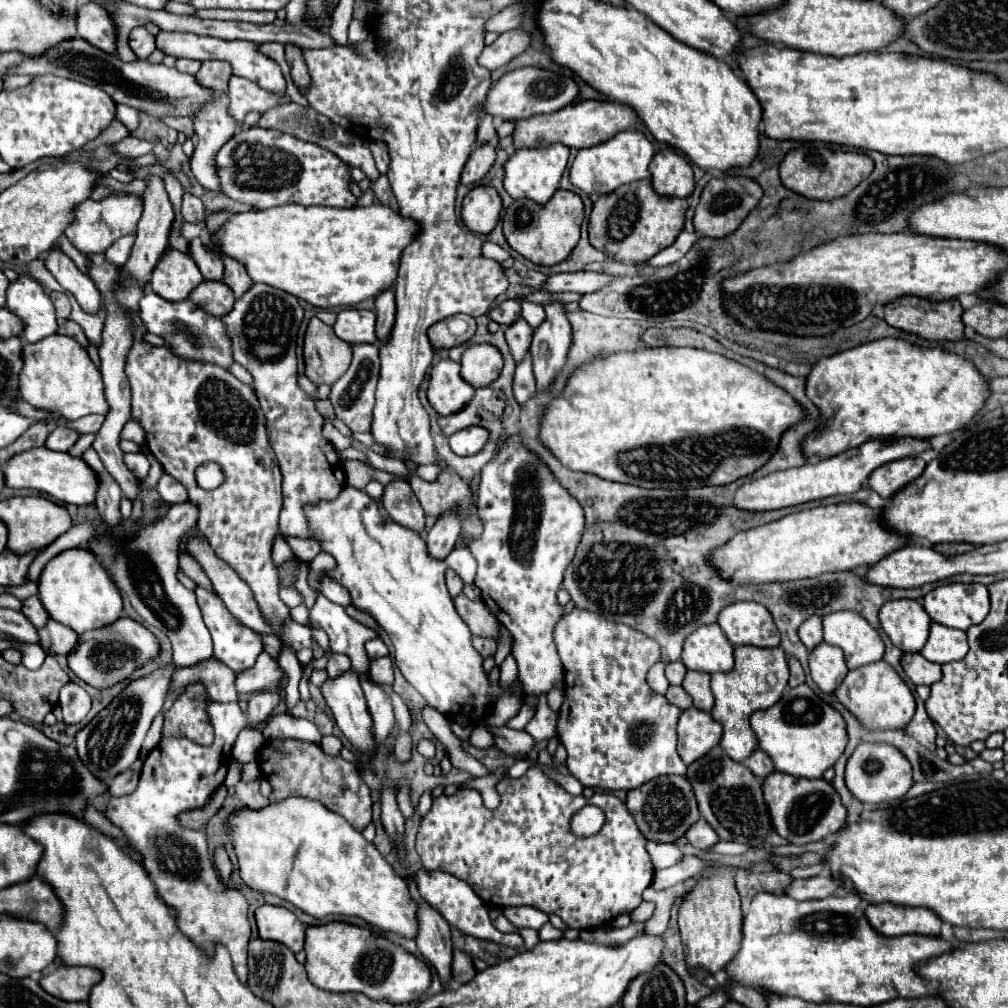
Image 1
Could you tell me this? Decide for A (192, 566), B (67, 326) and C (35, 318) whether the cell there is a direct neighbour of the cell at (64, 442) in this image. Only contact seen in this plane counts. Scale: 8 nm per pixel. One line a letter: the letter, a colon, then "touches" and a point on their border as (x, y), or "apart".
A: apart
B: apart
C: apart

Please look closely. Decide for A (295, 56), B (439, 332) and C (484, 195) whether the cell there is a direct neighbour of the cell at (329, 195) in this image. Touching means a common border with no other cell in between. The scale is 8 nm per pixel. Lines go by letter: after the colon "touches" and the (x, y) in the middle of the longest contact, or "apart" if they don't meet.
A: apart
B: apart
C: apart

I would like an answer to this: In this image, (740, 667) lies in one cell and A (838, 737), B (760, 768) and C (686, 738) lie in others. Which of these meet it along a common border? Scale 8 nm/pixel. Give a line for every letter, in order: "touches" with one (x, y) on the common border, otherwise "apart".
A: touches (759, 710)
B: touches (750, 754)
C: touches (719, 723)

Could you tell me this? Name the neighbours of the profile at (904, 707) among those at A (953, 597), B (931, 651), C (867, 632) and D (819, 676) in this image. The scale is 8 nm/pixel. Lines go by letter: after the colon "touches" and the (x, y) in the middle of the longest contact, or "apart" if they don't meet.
A: apart
B: apart
C: touches (866, 664)
D: touches (841, 682)

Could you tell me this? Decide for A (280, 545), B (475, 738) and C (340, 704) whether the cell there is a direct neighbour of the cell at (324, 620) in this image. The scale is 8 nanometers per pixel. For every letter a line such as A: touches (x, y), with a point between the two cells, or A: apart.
A: apart
B: apart
C: touches (355, 671)

